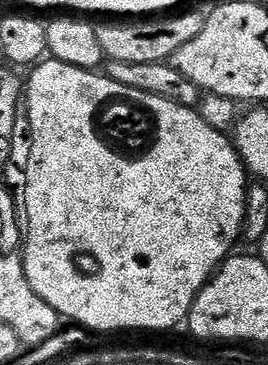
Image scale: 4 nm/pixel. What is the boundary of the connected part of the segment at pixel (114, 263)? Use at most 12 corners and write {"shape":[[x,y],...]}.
{"shape":[[32,67],[31,288],[89,330],[169,330],[234,253],[234,139],[104,73]]}

